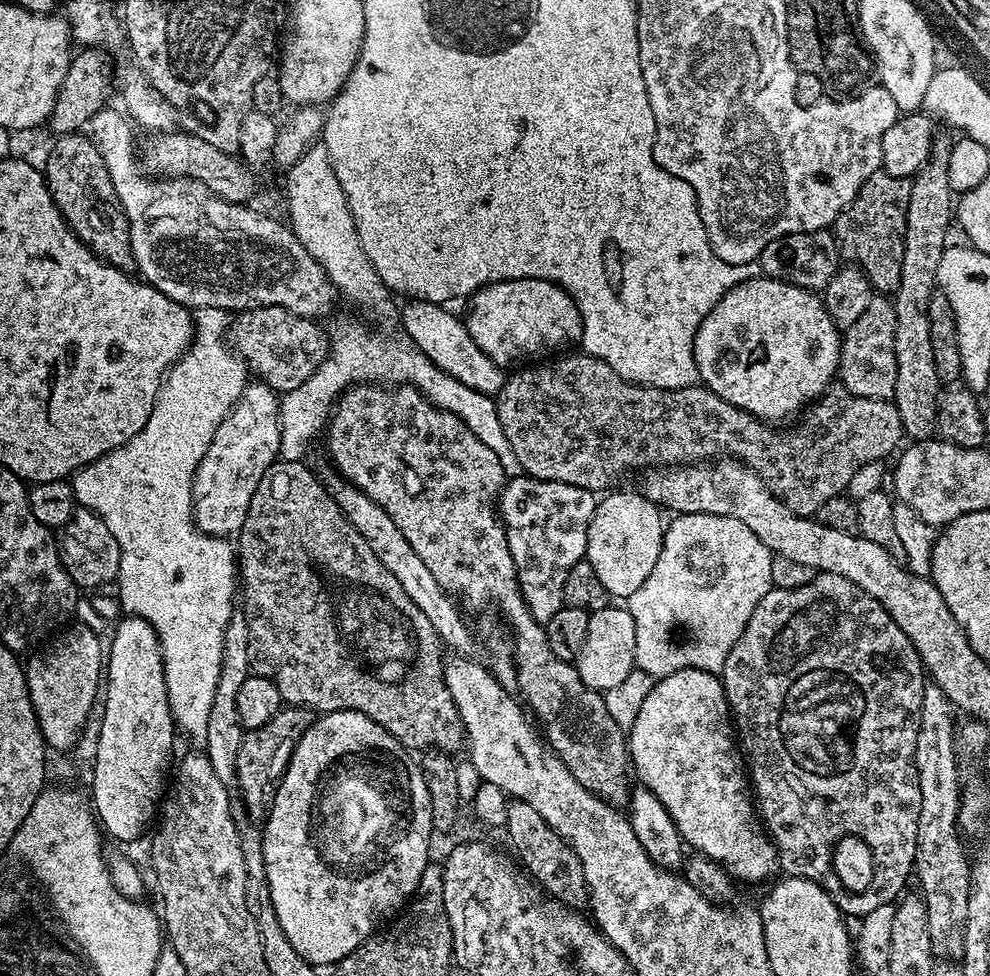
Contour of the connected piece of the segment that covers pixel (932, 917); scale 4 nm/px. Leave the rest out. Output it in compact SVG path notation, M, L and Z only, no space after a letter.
M928 682L922 694L920 729L916 743L916 773L922 790L922 810L918 810L918 842L914 880L920 883L919 891L928 911L928 929L933 953L940 956L963 957L964 923L968 917L968 895L972 869L969 857L964 857L964 841L959 827L960 793L962 777L956 765L957 721L952 721L954 709L942 694L940 687Z

